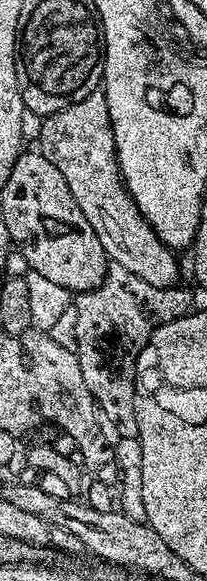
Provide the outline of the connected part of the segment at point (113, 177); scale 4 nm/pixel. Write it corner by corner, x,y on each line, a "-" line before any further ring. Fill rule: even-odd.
103,92
91,93
62,111
47,114
40,122
39,132
39,152
62,171
62,179
66,179
66,187
70,187
74,203
82,207
86,223
94,227
94,235
98,235
98,243
108,252
109,262
126,267
126,271
138,275
138,279
146,279
146,283
154,283
154,287
176,285
180,277
177,254
158,239
132,202
120,176
112,120

